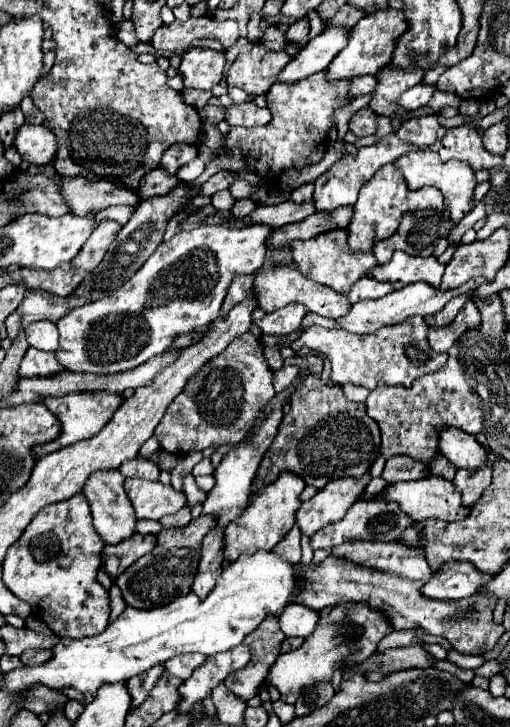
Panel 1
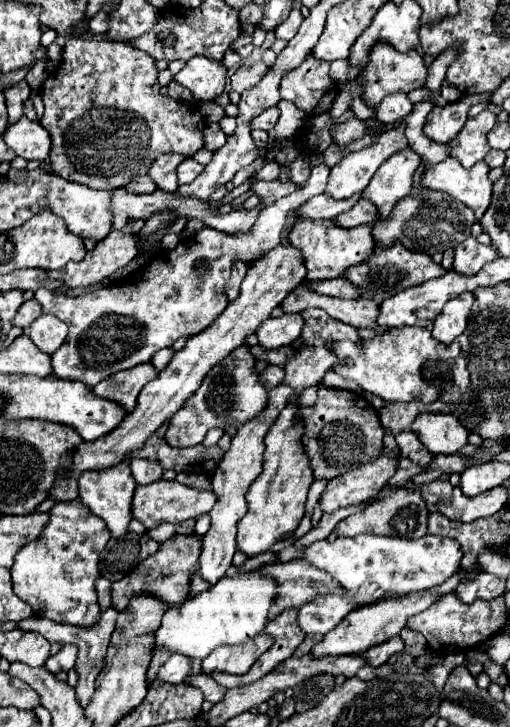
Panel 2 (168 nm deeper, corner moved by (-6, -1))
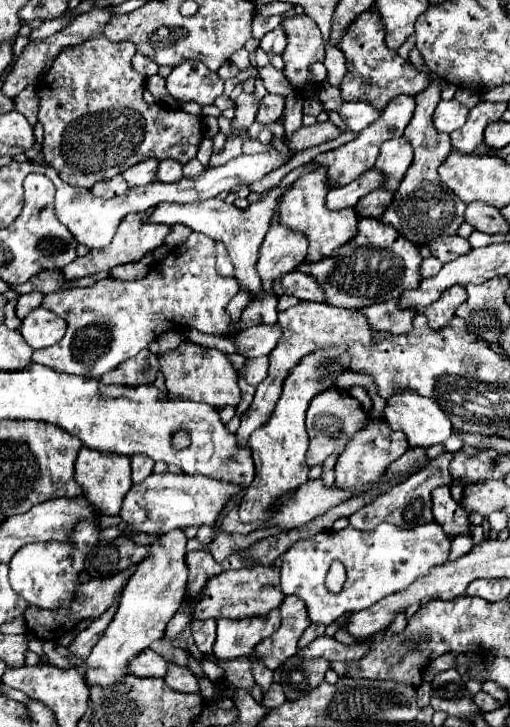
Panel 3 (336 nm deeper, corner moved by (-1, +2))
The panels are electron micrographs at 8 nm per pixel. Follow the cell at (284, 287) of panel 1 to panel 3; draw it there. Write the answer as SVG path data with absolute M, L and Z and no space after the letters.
M383 301L379 305L369 305L363 309L357 309L355 313L363 315L371 329L383 331L383 333L409 333L411 331L411 319L415 311L411 309L399 309L397 301Z

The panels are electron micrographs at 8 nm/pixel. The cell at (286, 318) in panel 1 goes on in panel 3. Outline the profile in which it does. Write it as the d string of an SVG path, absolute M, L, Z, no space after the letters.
M257 325L251 329L245 329L241 333L235 335L235 343L237 349L243 357L261 357L261 355L269 355L275 347L277 341L281 339L283 331L281 325Z

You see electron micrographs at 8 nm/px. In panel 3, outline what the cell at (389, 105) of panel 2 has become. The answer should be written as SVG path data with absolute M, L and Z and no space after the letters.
M343 103L341 109L339 109L339 115L345 119L345 123L349 125L351 131L359 133L361 129L365 129L367 125L377 121L381 117L381 111L379 109L371 109L371 105Z

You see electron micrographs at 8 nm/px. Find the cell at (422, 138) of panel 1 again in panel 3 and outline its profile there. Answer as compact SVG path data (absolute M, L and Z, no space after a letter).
M455 99L439 101L439 105L433 113L433 125L435 125L435 129L439 129L439 133L451 133L451 131L463 127L467 113L469 113L469 109L461 103L457 103Z

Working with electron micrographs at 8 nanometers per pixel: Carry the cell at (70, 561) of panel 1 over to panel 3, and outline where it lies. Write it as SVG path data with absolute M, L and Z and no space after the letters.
M83 519L75 523L71 537L67 541L31 543L19 549L9 563L9 581L17 595L21 595L29 605L41 609L59 609L71 605L75 589L79 587L79 573L85 569L87 553L97 545L101 525L93 519Z

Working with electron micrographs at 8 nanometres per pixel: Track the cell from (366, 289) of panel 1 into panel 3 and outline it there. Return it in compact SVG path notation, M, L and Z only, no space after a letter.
M293 271L275 281L275 295L293 295L297 299L307 299L307 301L325 301L323 287L315 281L315 277Z

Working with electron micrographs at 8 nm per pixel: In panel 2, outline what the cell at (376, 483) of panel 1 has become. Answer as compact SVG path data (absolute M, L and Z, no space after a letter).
M368 503L353 505L339 509L331 514L324 513L318 525L297 540L294 545L296 547L308 546L315 541L328 538L341 520L355 514L357 511L364 510L367 505Z

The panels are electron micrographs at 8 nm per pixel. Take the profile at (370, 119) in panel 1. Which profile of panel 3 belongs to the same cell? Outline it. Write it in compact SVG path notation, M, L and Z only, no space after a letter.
M325 121L325 123L315 123L311 127L301 127L297 133L293 133L291 141L289 141L289 147L293 151L303 151L307 147L313 147L313 145L321 145L321 143L327 143L327 141L333 141L341 135L341 129L337 125L333 125L331 121Z

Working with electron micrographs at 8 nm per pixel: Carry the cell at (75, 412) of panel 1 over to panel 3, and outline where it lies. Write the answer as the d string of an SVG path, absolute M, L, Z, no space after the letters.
M143 349L135 357L123 361L123 365L105 373L101 377L101 381L105 385L127 385L127 387L135 387L135 385L143 385L143 383L151 385L151 383L155 383L157 371L159 371L157 355L153 355L149 349Z

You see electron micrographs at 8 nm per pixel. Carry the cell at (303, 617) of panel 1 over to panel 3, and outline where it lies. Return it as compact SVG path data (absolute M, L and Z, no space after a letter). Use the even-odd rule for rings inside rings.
M381 523L373 531L359 531L349 525L341 531L323 531L297 541L283 555L281 589L285 595L297 595L305 603L311 623L331 625L341 615L367 609L379 599L407 589L433 567L447 563L449 551L451 539L439 523L427 523L421 529L397 529L395 525ZM331 561L341 561L347 571L347 581L339 593L331 593L325 587Z

